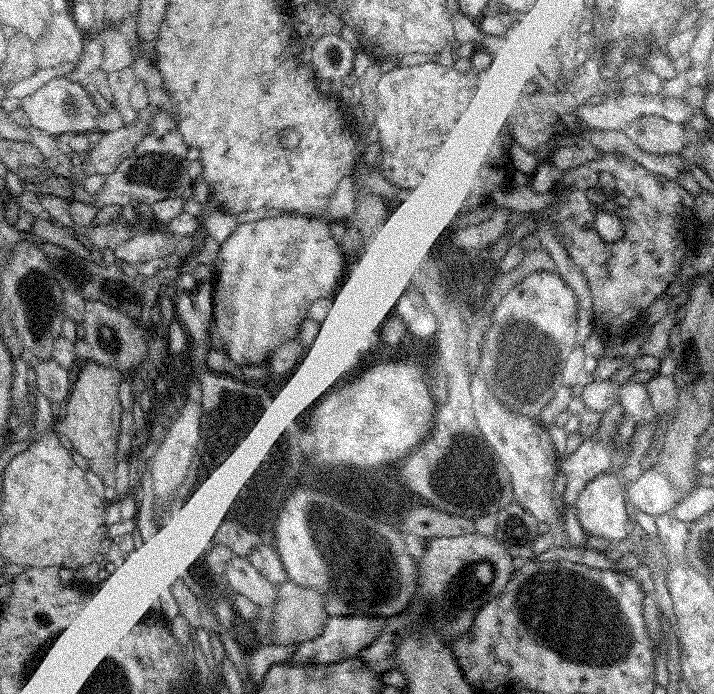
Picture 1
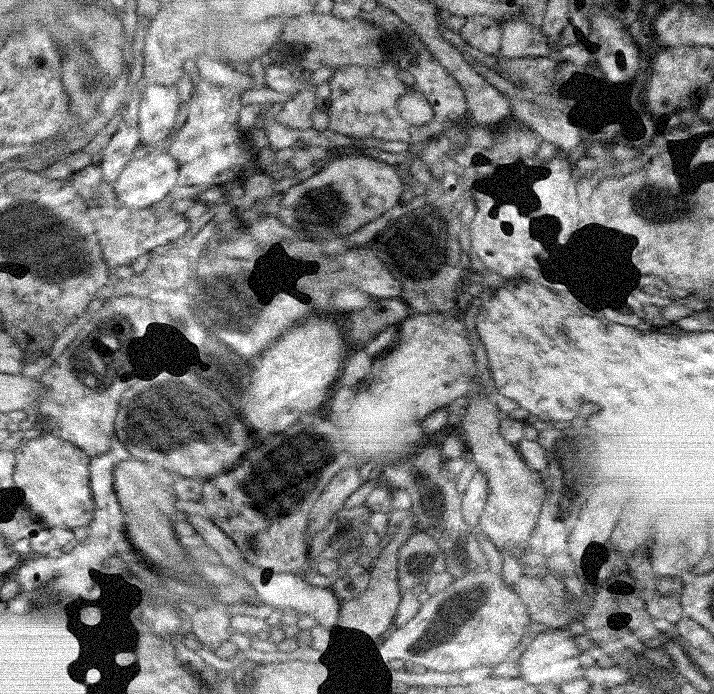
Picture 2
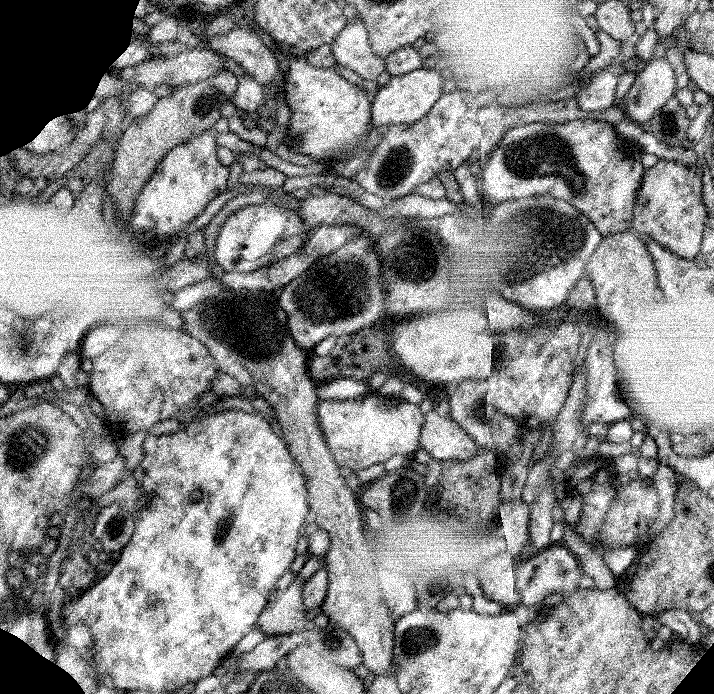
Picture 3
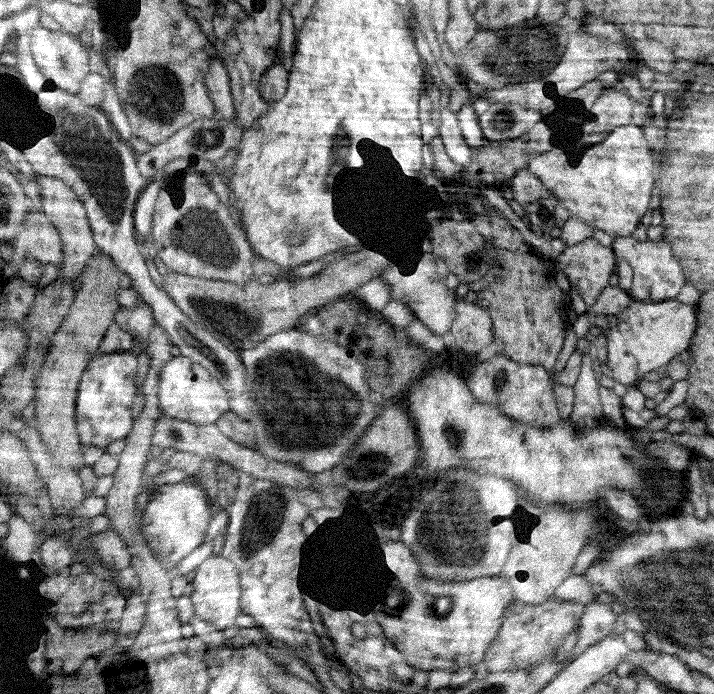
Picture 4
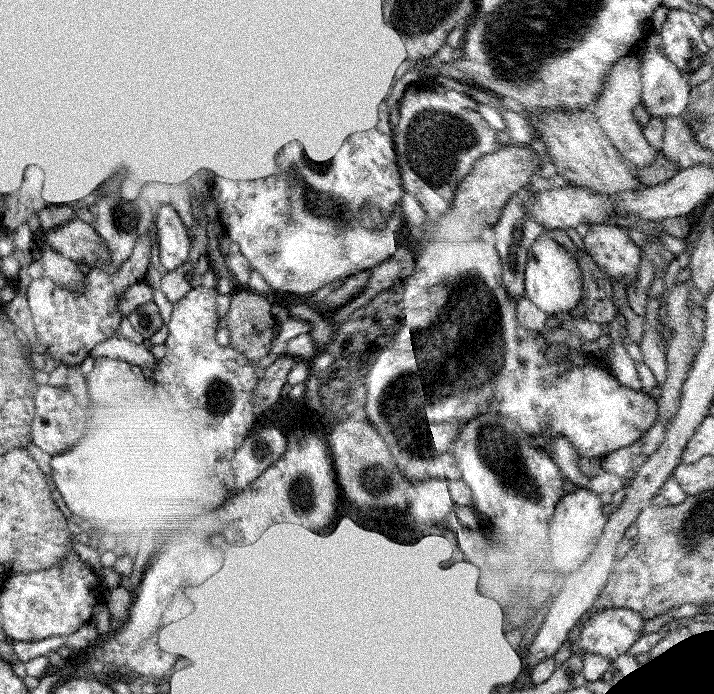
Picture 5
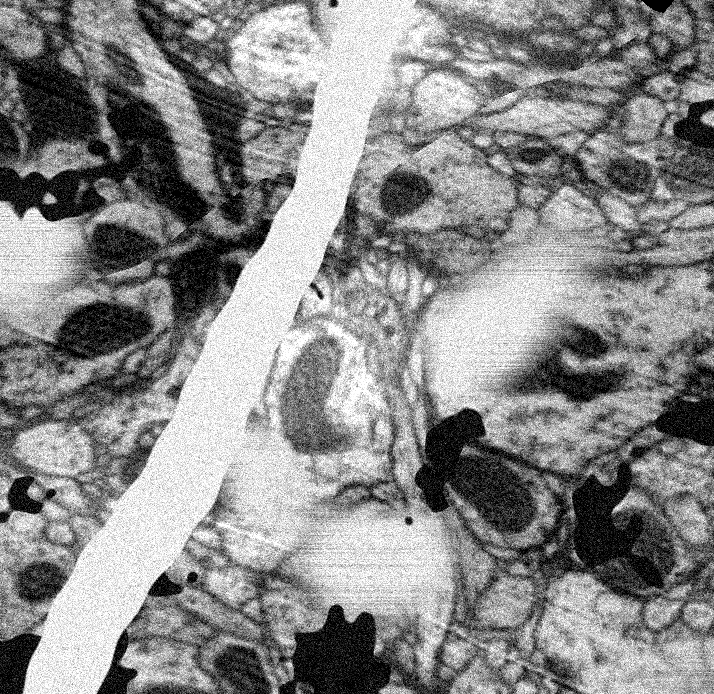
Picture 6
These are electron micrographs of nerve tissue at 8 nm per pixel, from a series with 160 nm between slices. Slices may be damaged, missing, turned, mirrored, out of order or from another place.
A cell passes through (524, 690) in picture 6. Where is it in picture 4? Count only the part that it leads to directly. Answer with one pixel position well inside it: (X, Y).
(39, 238)

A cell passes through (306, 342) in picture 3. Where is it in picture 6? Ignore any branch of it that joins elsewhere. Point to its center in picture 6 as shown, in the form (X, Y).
(324, 418)

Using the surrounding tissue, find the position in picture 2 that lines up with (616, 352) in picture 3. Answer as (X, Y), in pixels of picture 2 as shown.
(194, 553)

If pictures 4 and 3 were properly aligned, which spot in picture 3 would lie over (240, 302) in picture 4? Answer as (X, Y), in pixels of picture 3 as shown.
(241, 345)

